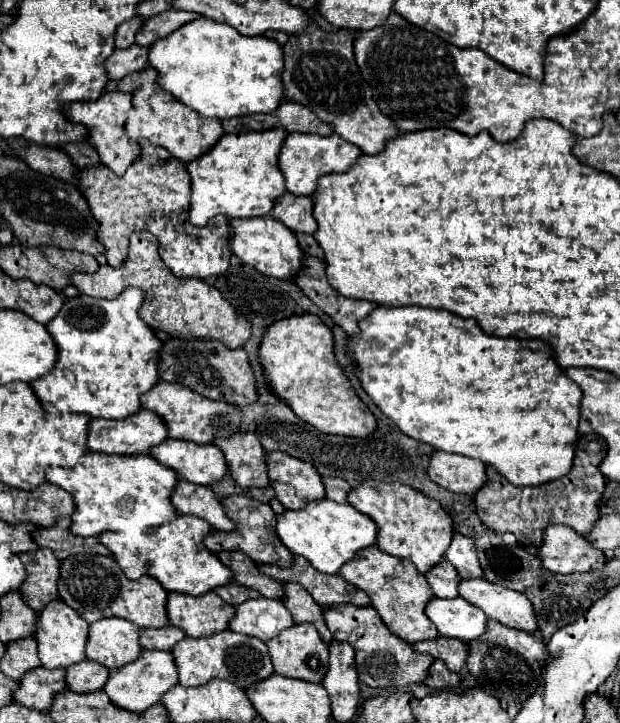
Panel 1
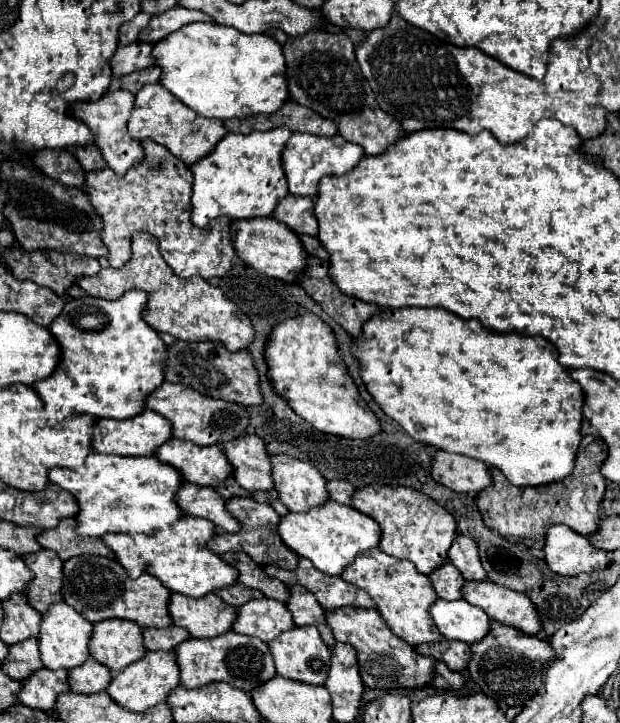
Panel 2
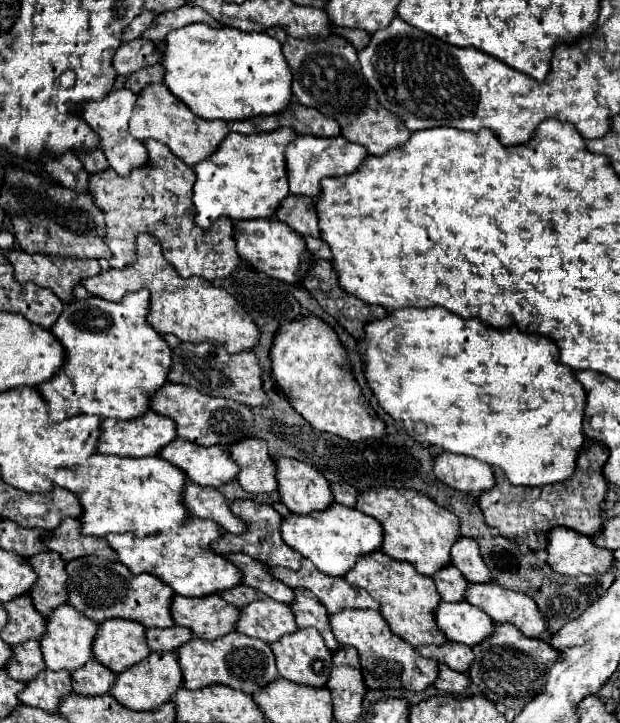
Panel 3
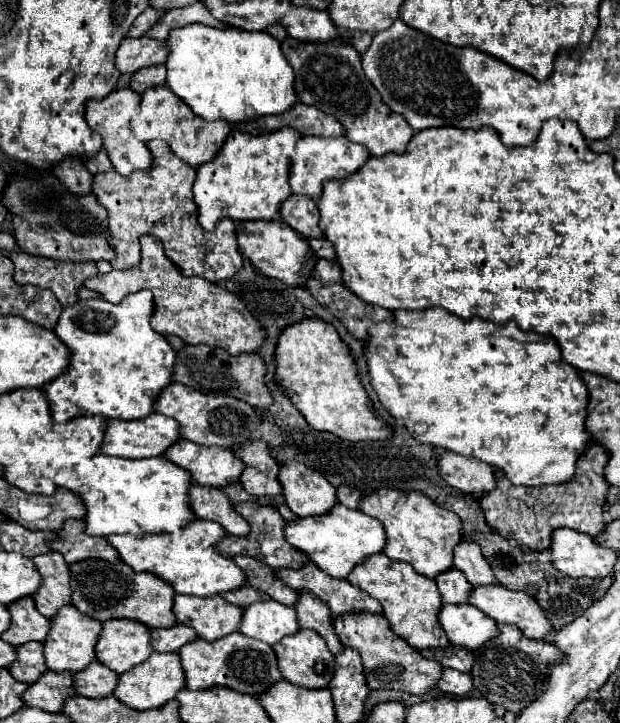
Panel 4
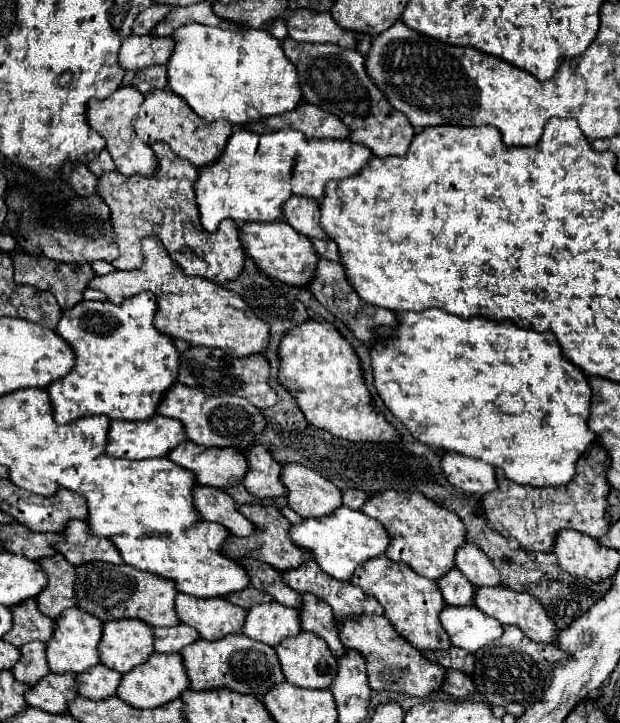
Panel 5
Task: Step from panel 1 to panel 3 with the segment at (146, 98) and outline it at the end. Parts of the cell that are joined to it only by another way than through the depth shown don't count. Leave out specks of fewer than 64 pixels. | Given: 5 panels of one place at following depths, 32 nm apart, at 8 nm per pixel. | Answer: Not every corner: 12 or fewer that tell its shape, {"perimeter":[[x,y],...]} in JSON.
{"perimeter":[[164,84],[138,94],[130,134],[156,138],[188,166],[228,134],[200,120]]}

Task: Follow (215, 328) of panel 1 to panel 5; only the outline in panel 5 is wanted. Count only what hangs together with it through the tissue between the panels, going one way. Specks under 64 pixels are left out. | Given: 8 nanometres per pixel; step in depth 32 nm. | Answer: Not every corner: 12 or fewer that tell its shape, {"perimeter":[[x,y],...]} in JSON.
{"perimeter":[[154,236],[144,266],[94,276],[110,302],[150,290],[158,332],[236,358],[270,326],[238,294],[192,278]]}

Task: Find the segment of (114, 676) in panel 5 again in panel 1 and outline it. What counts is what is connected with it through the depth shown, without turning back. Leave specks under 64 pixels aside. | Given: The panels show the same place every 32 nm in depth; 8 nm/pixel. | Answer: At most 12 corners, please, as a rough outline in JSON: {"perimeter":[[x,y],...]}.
{"perimeter":[[94,660],[66,668],[72,692],[104,688],[110,672]]}

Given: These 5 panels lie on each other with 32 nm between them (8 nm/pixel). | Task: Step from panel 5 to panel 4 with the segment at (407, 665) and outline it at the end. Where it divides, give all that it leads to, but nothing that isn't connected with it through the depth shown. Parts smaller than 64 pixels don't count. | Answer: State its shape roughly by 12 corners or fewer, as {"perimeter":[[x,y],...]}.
{"perimeter":[[380,614],[334,618],[360,652],[372,690],[422,696],[442,666],[396,636]]}

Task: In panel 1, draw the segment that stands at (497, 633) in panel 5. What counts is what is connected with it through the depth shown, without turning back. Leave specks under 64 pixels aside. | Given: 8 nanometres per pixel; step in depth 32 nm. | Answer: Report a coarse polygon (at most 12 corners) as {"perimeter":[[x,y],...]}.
{"perimeter":[[432,598],[426,614],[440,636],[472,642],[486,614],[462,598]]}

